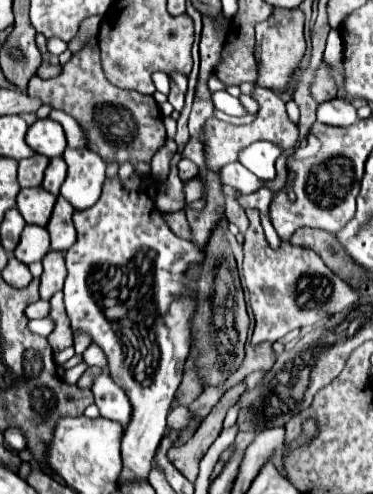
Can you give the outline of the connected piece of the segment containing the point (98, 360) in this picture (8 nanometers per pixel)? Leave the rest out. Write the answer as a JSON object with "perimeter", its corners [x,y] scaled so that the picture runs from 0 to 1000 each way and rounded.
{"perimeter":[[[247,694],[247,698],[225,711],[225,731],[231,731],[236,739],[257,739],[257,743],[268,743],[268,747],[284,747],[284,739],[290,739],[279,711],[273,711],[257,694]]]}

